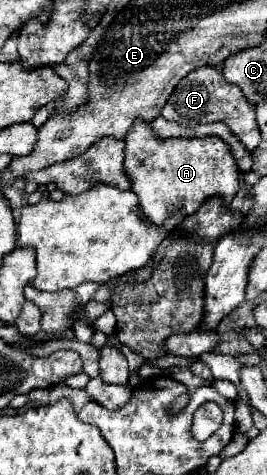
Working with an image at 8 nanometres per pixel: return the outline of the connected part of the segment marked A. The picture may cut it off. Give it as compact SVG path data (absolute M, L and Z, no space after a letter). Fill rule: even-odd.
M139 122L127 134L125 144L125 170L131 178L131 190L137 194L145 216L157 226L163 226L171 214L193 214L213 196L231 202L239 190L239 168L231 148L217 136L159 140L147 122Z

